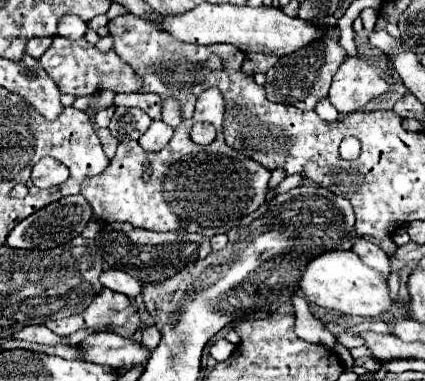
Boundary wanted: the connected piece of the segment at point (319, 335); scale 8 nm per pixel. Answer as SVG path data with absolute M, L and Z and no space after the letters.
M295 297L293 299L293 307L295 307L295 317L297 317L297 323L295 323L295 333L297 337L309 341L309 343L319 343L319 345L325 345L329 349L335 349L337 347L337 339L331 331L327 331L323 327L323 323L319 319L315 319L309 311L309 305L305 299L301 297Z

